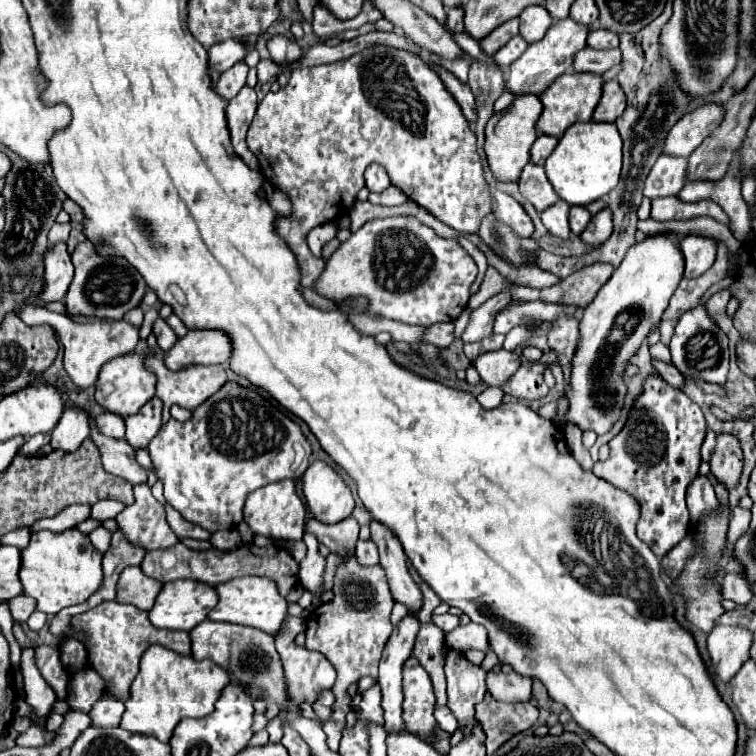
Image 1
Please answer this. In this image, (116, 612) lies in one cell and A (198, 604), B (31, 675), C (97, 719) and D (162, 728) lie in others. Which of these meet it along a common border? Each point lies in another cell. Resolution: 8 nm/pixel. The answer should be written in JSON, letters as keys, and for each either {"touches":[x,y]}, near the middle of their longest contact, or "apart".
{"A":{"touches":[162,628]},"B":"apart","C":{"touches":[116,698]},"D":{"touches":[140,658]}}

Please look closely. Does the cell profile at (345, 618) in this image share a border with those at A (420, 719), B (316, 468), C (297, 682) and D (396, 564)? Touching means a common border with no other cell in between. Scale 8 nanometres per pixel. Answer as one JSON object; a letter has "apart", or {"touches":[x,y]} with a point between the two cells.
{"A":"apart","B":{"touches":[331,523]},"C":{"touches":[326,659]},"D":{"touches":[387,582]}}

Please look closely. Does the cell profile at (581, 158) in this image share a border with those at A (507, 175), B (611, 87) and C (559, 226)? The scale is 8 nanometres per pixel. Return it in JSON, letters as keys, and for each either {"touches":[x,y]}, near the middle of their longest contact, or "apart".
{"A":"apart","B":{"touches":[602,121]},"C":{"touches":[565,201]}}

